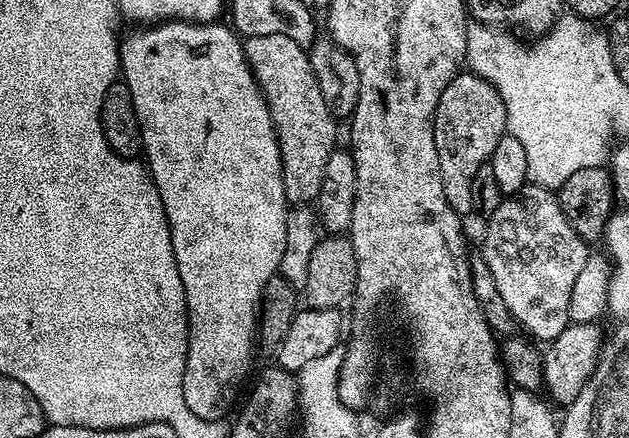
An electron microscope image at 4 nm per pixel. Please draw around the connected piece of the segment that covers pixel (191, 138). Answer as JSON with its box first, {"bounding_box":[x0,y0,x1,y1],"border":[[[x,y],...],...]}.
{"bounding_box":[119,21,287,421],"border":[[[162,21],[160,23],[150,24],[148,27],[137,27],[134,33],[129,33],[120,42],[119,48],[121,51],[121,72],[126,87],[131,91],[131,103],[137,112],[137,122],[141,125],[141,149],[145,157],[149,160],[147,164],[148,176],[153,179],[153,188],[159,195],[161,200],[161,212],[167,219],[169,224],[169,248],[175,251],[175,263],[179,267],[179,279],[183,279],[183,291],[185,292],[185,302],[187,303],[187,311],[189,312],[189,342],[187,343],[187,363],[185,364],[185,374],[183,375],[183,399],[187,399],[187,407],[191,407],[191,411],[195,411],[195,415],[199,415],[199,419],[204,421],[220,421],[226,415],[225,412],[233,405],[233,400],[237,397],[237,392],[241,389],[241,384],[245,381],[245,372],[249,369],[249,356],[255,350],[255,326],[257,324],[257,310],[261,304],[261,296],[263,295],[263,287],[267,287],[267,279],[278,276],[281,260],[283,259],[283,243],[287,243],[287,223],[285,222],[285,214],[287,212],[287,202],[285,199],[285,188],[283,187],[283,163],[281,162],[281,144],[277,142],[277,132],[275,131],[275,123],[271,119],[271,111],[267,107],[265,97],[261,94],[261,88],[257,86],[255,75],[251,71],[251,67],[245,58],[245,46],[242,38],[228,24],[222,23],[206,23],[203,21]]]}

